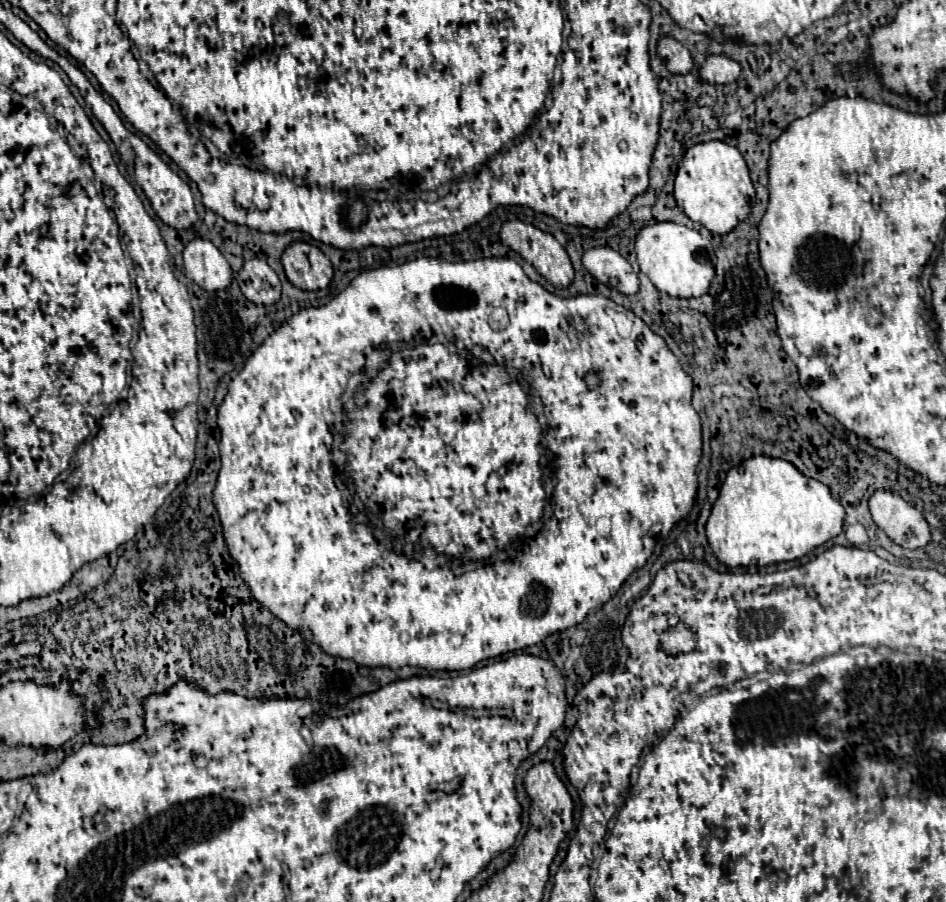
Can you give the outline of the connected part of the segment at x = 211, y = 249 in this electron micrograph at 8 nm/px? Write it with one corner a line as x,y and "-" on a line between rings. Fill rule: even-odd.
194,238
184,248
184,272
208,292
224,290
232,282
232,270
222,252
204,238

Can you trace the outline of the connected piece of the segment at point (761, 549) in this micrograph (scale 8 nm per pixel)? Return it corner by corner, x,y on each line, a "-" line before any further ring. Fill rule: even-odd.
754,456
740,466
732,468
720,488
720,496
712,506
712,514
706,524
706,536
712,552
720,564
730,568
736,566
768,566
778,562
790,562
810,554
814,548
826,544
842,532
844,526
844,508
838,500
832,498
830,490
814,480
804,476
796,466
786,460
776,460
770,456

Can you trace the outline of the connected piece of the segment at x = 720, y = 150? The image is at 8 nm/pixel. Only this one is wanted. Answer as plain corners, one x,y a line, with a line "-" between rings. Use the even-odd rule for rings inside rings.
712,140
692,146
676,172
674,198
678,208
694,222
704,224
714,234
728,234
736,228
748,214
754,200
754,186
746,168
746,162
738,148

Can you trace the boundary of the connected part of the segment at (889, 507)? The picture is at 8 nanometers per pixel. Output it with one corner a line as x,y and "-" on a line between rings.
876,490
870,500
872,520
884,530
892,542
902,548
922,548
930,542
930,528
924,516
894,492

